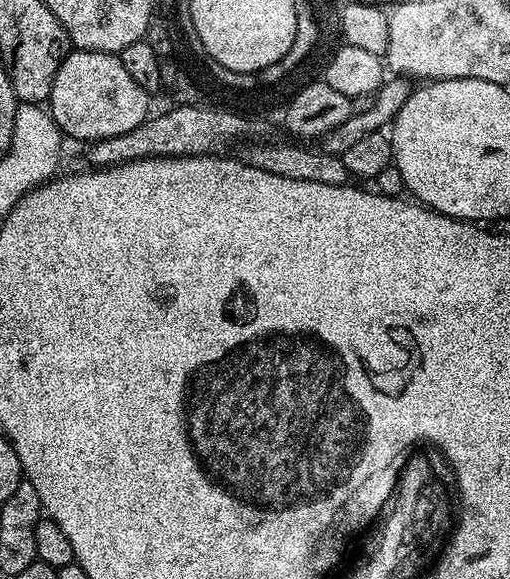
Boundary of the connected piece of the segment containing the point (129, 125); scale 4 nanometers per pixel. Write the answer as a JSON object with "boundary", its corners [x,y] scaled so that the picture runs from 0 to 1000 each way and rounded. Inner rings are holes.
{"boundary":[[[139,86],[129,92],[118,121],[110,121],[94,192],[124,237],[182,245],[267,225],[267,218],[275,218],[296,199],[294,173],[296,161],[263,140],[251,121],[243,121],[229,95]]]}

